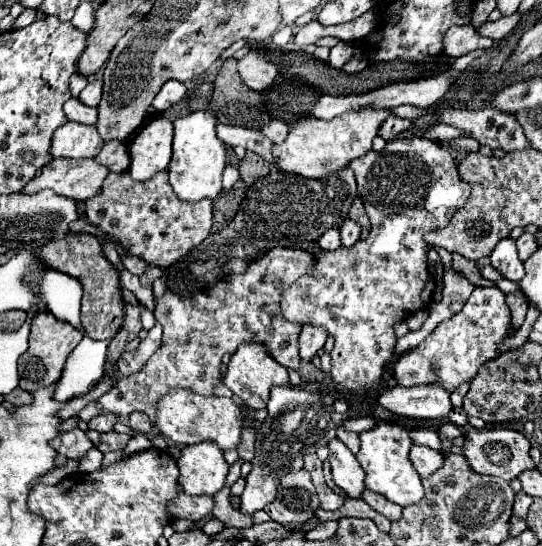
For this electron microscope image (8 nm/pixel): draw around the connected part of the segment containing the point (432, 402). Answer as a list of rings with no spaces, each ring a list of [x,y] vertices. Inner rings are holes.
[[[414,386],[388,388],[380,398],[380,406],[390,410],[392,414],[416,420],[434,420],[446,418],[452,410],[450,394],[440,386]]]

